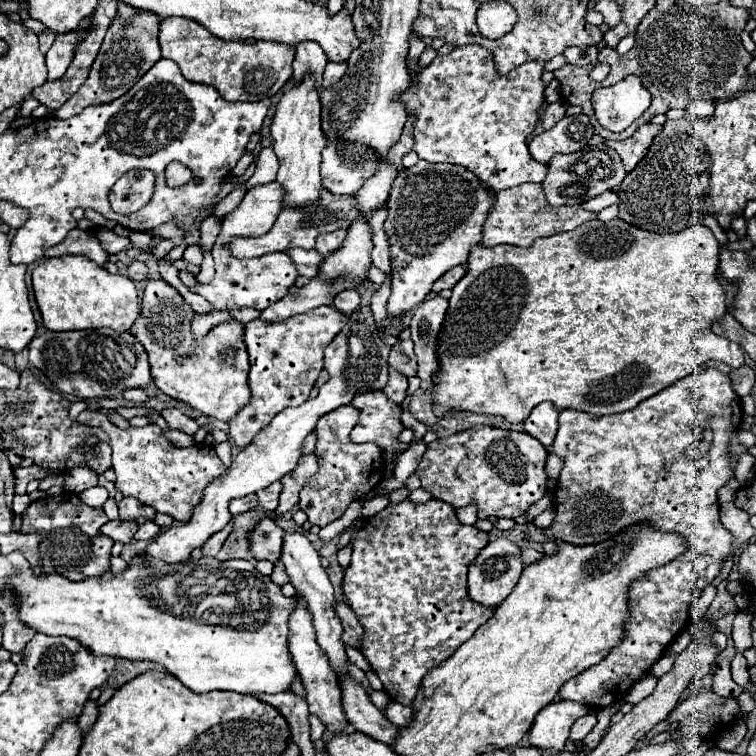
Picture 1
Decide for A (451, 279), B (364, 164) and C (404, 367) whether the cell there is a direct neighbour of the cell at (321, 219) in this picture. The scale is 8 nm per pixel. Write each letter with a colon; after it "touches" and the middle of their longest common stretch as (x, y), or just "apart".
A: apart
B: touches (337, 194)
C: apart

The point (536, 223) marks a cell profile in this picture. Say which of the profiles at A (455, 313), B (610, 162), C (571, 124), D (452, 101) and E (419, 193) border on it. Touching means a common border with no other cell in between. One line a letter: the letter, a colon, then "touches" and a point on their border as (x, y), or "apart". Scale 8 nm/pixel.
A: touches (537, 238)
B: touches (555, 206)
C: apart
D: touches (519, 184)
E: touches (487, 217)

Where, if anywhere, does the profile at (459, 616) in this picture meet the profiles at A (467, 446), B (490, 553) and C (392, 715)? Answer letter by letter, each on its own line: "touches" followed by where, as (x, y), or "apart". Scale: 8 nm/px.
A: touches (444, 502)
B: touches (466, 581)
C: touches (399, 702)

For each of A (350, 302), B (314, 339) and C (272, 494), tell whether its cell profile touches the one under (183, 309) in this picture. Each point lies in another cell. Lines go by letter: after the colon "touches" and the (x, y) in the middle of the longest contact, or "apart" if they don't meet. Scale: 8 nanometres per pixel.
A: apart
B: touches (247, 375)
C: apart

